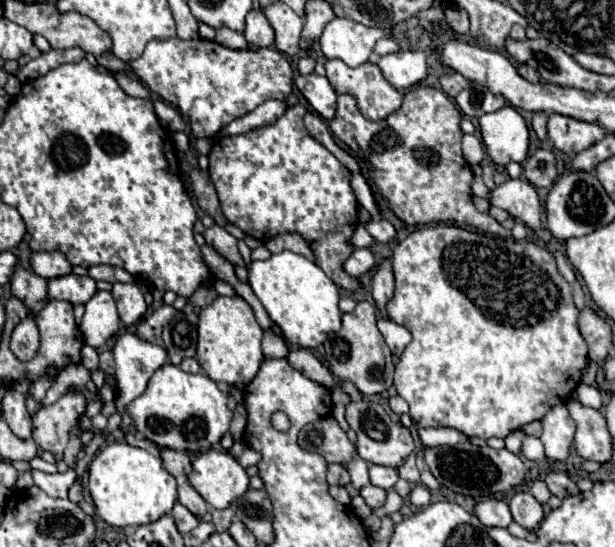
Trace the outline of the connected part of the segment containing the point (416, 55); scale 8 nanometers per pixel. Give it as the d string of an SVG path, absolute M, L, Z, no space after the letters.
M398 51L376 63L384 79L396 89L408 89L426 77L426 55L422 51Z

